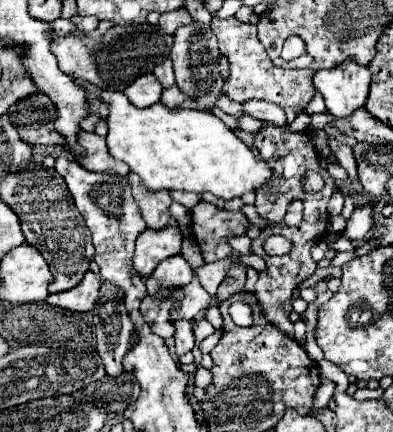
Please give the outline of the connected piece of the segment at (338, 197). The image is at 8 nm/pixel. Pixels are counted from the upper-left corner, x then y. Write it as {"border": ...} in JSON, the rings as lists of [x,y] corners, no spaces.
{"border":[[[337,190],[330,198],[327,204],[328,214],[333,216],[341,213],[344,206],[344,196],[340,190]]]}

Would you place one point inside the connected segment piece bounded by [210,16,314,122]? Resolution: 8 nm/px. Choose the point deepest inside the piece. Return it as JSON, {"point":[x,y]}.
{"point":[252,75]}

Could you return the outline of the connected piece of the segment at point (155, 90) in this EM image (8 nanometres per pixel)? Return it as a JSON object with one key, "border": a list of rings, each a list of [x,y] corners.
{"border":[[[144,74],[136,78],[128,88],[124,88],[124,94],[136,108],[148,108],[160,100],[162,86],[154,74]]]}

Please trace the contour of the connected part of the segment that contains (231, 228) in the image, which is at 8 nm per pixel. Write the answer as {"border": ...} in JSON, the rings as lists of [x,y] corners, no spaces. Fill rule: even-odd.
{"border":[[[200,202],[196,208],[192,208],[192,230],[206,262],[232,256],[228,238],[244,236],[248,226],[250,220],[242,212],[226,212],[208,202]]]}

